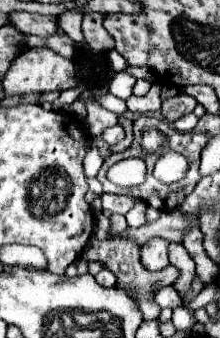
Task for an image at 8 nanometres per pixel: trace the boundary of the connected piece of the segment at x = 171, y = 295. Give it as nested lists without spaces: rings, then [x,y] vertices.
[[[169,285],[169,287],[159,289],[159,293],[155,293],[155,303],[157,303],[161,309],[165,309],[165,307],[175,309],[175,307],[181,305],[181,299],[179,299],[179,293],[175,291],[175,287]]]

